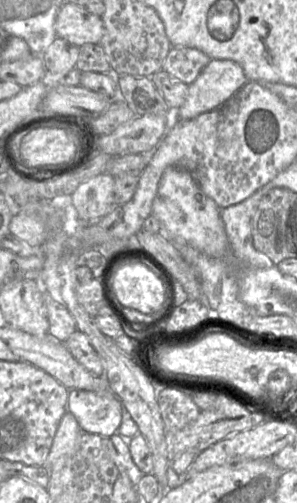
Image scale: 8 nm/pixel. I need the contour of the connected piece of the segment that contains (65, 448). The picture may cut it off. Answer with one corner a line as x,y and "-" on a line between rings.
67,411
59,423
50,452
42,467
50,469
60,458
69,454
82,433
85,432
82,431
75,417

